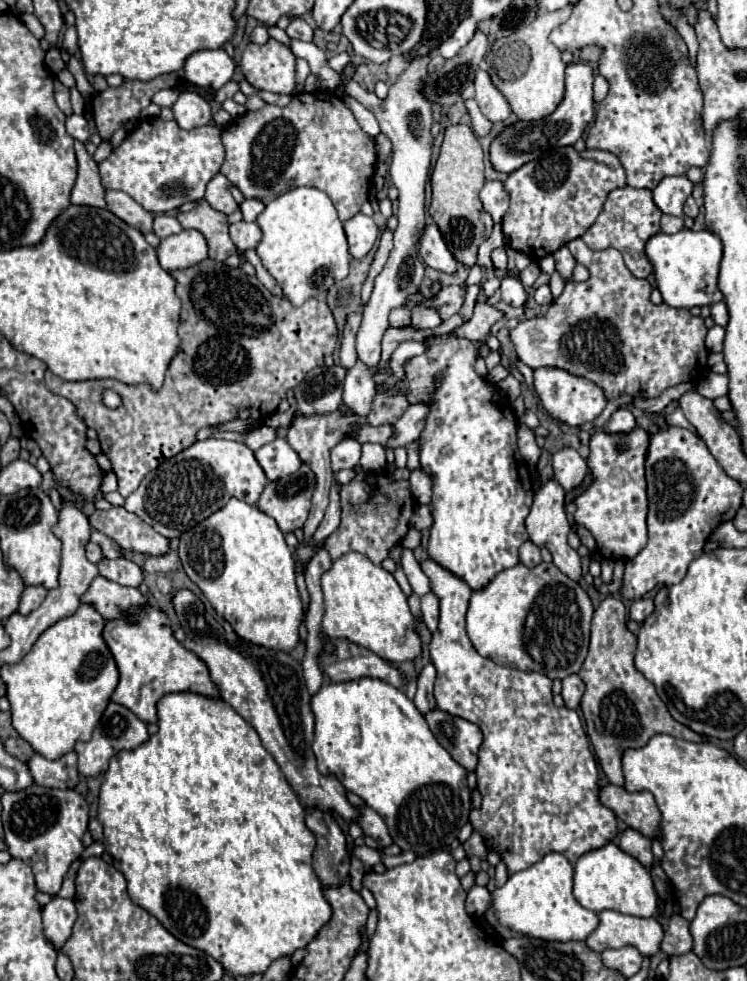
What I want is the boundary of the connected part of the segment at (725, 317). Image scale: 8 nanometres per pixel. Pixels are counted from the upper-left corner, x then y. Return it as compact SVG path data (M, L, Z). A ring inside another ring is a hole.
M719 301L719 303L711 305L711 317L713 317L713 321L715 321L717 325L725 327L725 325L727 325L727 321L729 321L729 313L727 313L727 305L725 305L723 301Z

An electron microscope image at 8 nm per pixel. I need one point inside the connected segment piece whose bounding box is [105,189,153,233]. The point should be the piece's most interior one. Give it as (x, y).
(125, 207)

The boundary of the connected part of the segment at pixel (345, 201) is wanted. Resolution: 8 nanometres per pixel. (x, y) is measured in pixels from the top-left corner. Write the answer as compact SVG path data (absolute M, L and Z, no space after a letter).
M299 93L287 107L263 105L259 111L247 111L221 131L221 141L225 147L221 173L243 193L245 199L259 199L269 203L285 191L297 187L315 187L329 195L339 213L339 219L347 221L361 211L361 205L369 197L369 183L375 175L377 163L375 139L357 125L353 113L337 95Z

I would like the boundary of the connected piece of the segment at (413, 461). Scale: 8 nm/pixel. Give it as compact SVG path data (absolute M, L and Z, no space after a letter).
M418 440L413 441L413 443L409 444L406 449L408 455L406 468L408 468L410 471L413 471L420 466Z

